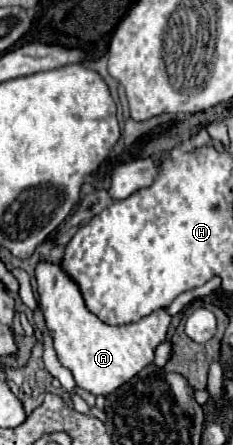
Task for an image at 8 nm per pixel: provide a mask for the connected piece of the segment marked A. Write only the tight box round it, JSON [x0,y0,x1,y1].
[36,262,172,396]

